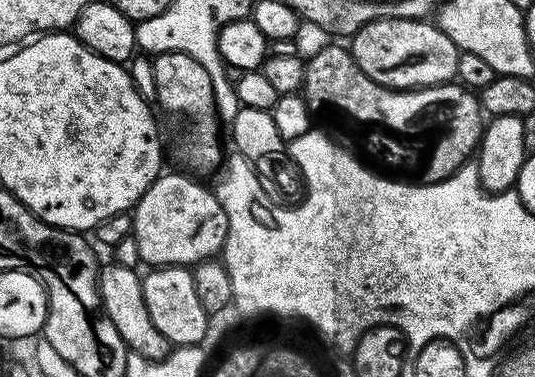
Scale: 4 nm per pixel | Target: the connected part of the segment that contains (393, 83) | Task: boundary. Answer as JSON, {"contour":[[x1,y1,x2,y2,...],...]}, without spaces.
{"contour":[[378,19,366,23,350,36,349,50,355,64,373,81,400,91,451,83,456,78,461,54,438,25,421,19]]}

